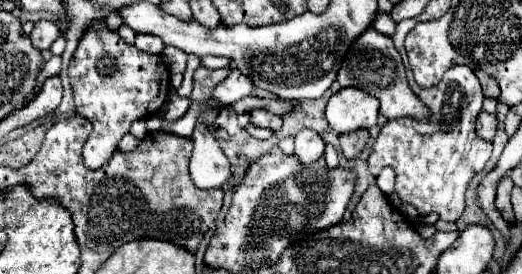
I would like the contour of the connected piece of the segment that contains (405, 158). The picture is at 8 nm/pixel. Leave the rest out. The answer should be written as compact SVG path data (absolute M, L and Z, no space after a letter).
M416 19L400 21L392 39L404 59L408 83L420 101L430 109L430 119L416 121L412 117L398 117L398 121L386 121L374 139L368 167L372 175L378 175L386 165L392 167L396 171L396 193L404 203L414 205L420 215L438 213L442 221L454 223L464 213L464 197L472 177L484 169L492 153L492 143L476 137L474 129L476 117L482 111L484 95L478 77L466 65L448 69L438 87L422 89L416 85L404 51L404 37L414 25Z

